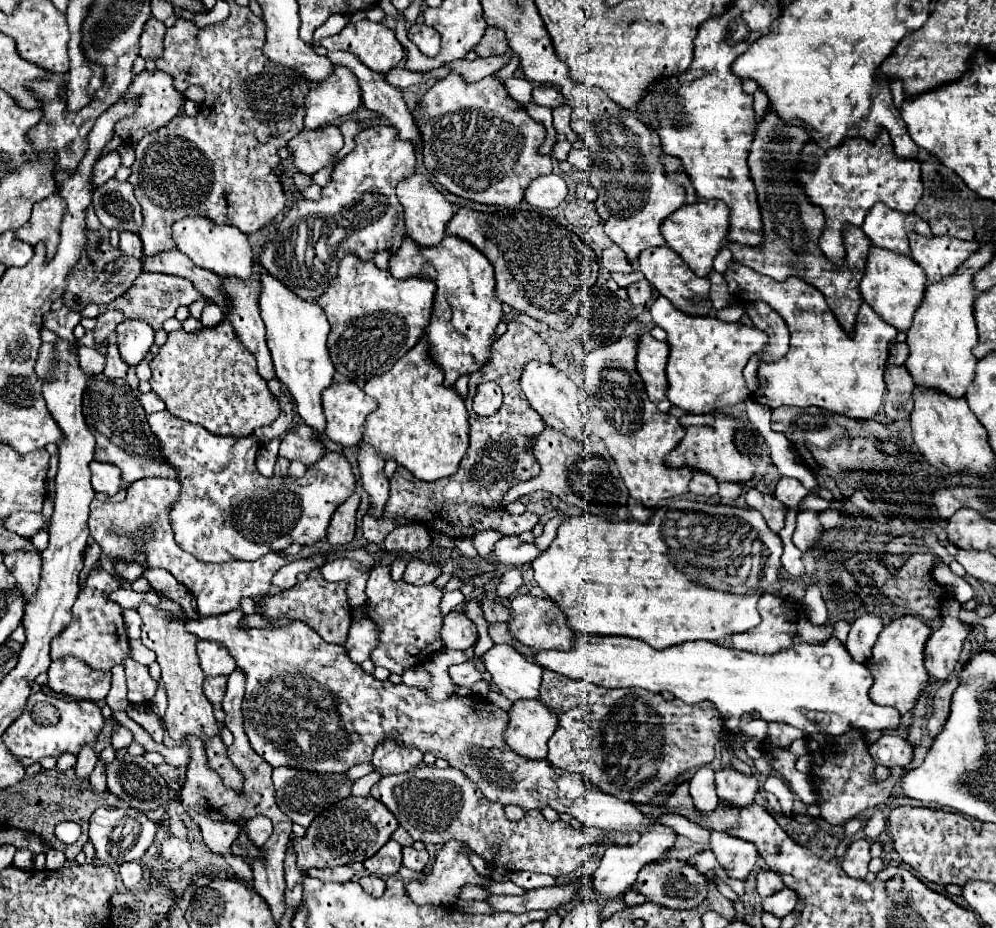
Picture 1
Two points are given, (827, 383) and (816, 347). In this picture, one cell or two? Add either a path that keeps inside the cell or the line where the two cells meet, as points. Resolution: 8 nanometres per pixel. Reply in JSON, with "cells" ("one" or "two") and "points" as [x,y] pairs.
{"cells":"one","points":[[825,365]]}

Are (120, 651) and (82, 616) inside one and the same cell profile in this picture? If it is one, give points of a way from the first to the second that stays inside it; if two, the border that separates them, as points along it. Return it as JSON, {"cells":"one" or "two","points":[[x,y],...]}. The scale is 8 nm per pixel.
{"cells":"one","points":[[109,651]]}

